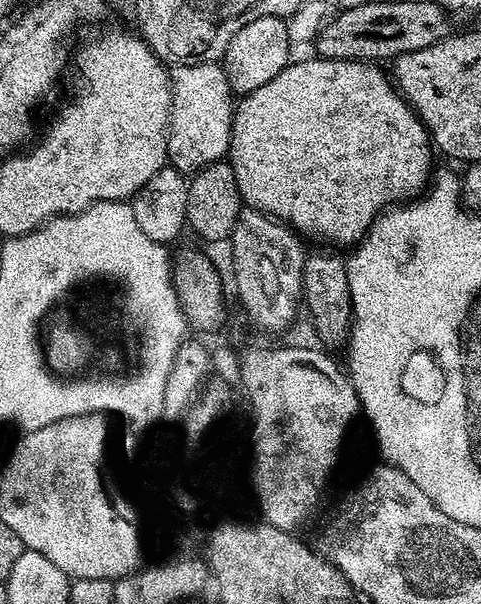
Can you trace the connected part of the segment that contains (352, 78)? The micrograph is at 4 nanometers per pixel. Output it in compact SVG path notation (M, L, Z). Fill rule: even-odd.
M313 58L314 60L302 60L287 64L284 70L280 70L280 74L276 74L276 78L272 78L272 82L264 82L264 86L260 86L260 90L252 90L247 96L241 97L237 101L234 110L234 121L232 122L232 130L230 131L230 150L228 153L228 161L231 167L235 170L236 184L239 187L239 194L242 196L243 205L258 209L267 216L273 217L277 221L281 221L285 225L289 225L294 232L301 234L303 237L311 236L314 240L327 240L327 245L338 246L334 244L350 244L349 246L357 245L358 241L369 232L370 227L374 225L375 220L383 215L391 206L401 205L403 202L413 201L415 198L423 195L424 189L427 187L428 181L431 179L432 171L430 172L430 152L432 153L432 141L429 132L422 125L422 120L410 107L408 101L403 98L402 93L398 91L395 81L389 75L386 76L381 72L379 65L374 62L363 62L361 60L323 60L321 58Z

